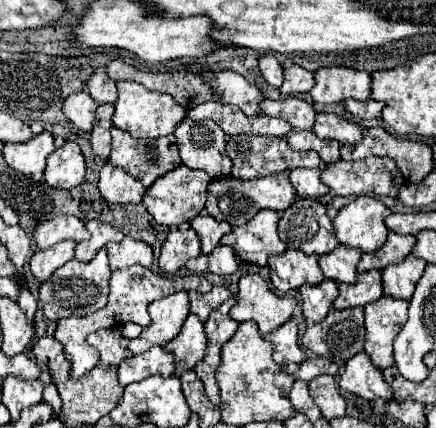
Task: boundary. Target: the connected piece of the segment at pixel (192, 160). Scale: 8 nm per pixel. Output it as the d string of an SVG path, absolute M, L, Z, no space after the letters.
M184 118L174 130L182 164L204 170L212 178L228 176L232 170L226 154L226 134L210 120L194 122Z

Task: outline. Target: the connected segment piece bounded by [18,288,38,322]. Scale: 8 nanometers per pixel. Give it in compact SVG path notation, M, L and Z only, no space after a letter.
M24 288L22 290L22 294L20 294L20 298L18 298L18 306L22 308L22 312L26 314L26 318L30 320L30 322L34 322L34 312L36 312L36 300L34 300L34 296L30 294L30 290L28 288Z

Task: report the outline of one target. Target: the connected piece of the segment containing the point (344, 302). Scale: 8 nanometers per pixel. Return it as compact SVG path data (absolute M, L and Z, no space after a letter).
M368 270L358 274L356 284L340 284L340 294L334 300L336 310L346 310L354 306L364 306L382 296L382 276L380 270Z

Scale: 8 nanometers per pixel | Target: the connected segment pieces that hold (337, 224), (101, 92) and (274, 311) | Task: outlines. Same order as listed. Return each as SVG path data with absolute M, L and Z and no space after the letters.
M358 196L344 206L332 220L336 238L346 248L358 248L362 252L378 250L388 236L384 216L388 208L370 196Z
M98 68L98 70L90 76L90 80L86 82L86 90L88 90L88 94L90 94L98 104L102 104L102 102L114 104L114 102L118 100L116 84L114 84L114 80L108 78L106 68Z
M248 274L238 282L238 302L230 310L230 318L236 322L256 322L258 332L264 336L288 322L294 306L296 300L292 296L280 298L268 290L258 274Z

